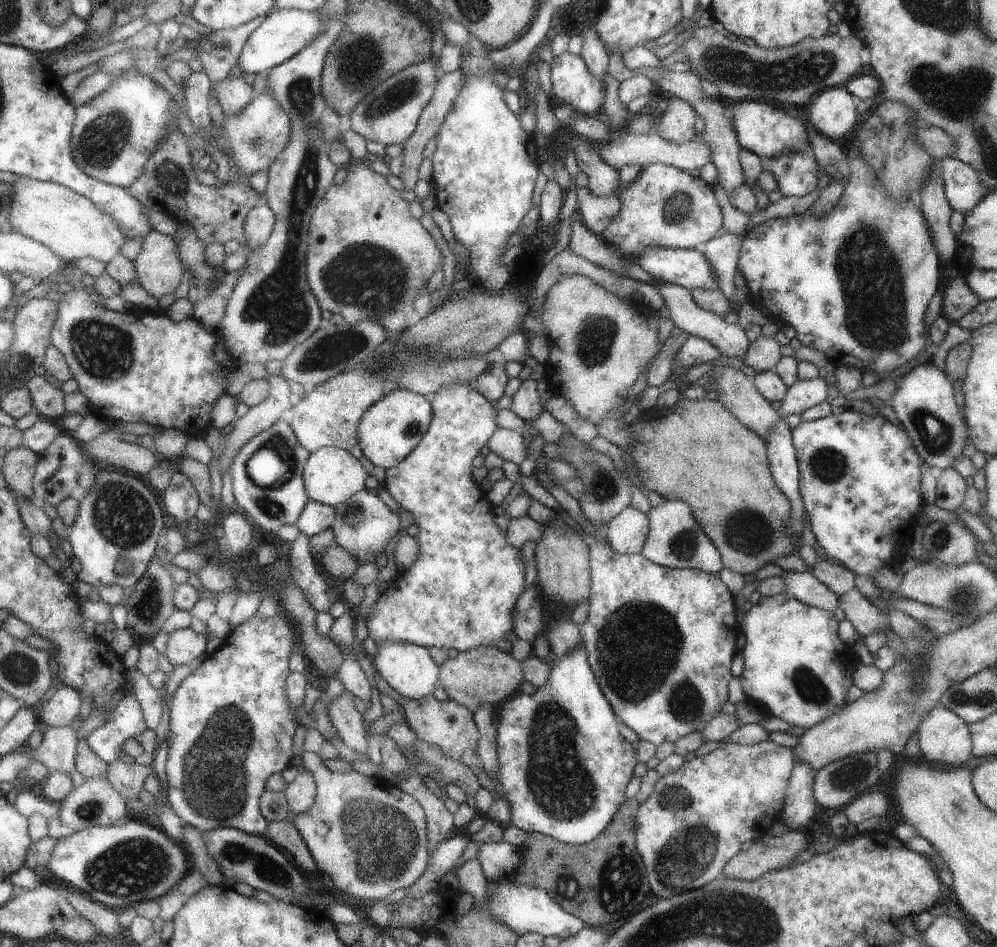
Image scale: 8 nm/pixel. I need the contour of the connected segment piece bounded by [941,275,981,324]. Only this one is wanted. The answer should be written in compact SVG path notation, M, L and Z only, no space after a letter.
M961 275L954 277L946 291L943 292L941 312L950 324L956 324L980 303L980 298L969 289L964 275Z

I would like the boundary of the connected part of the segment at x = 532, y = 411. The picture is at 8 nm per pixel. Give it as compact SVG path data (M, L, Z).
M527 379L511 396L509 409L527 423L533 423L536 419L546 416L536 385L536 381Z

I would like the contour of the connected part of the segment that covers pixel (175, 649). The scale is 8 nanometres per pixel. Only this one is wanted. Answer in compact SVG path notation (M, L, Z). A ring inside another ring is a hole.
M182 629L170 634L166 654L176 666L190 664L209 650L210 638L193 629Z

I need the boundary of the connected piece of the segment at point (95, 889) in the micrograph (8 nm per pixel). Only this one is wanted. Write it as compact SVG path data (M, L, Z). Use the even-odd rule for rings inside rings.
M126 820L113 827L88 827L58 840L53 857L46 864L64 885L78 889L111 909L132 907L150 899L160 899L190 874L192 854L161 827Z

